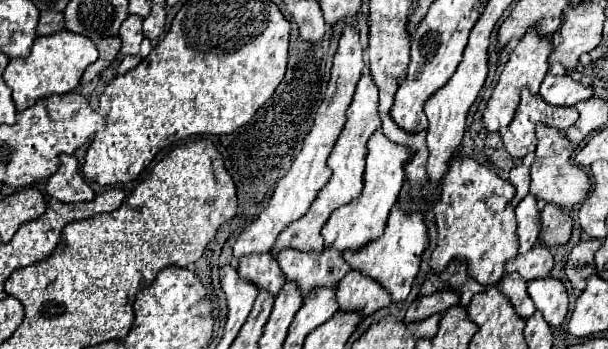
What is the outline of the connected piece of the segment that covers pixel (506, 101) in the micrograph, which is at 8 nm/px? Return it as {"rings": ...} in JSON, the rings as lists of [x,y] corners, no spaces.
{"rings":[[[529,27],[529,31],[519,39],[517,47],[513,49],[501,77],[499,77],[499,83],[497,87],[493,89],[493,95],[487,103],[487,109],[483,113],[483,121],[485,121],[485,127],[489,131],[505,131],[505,127],[511,123],[515,111],[517,111],[517,105],[519,105],[519,91],[523,87],[529,87],[531,93],[537,93],[539,91],[539,85],[549,69],[549,55],[551,55],[551,41],[543,35],[537,33],[537,27]]]}

